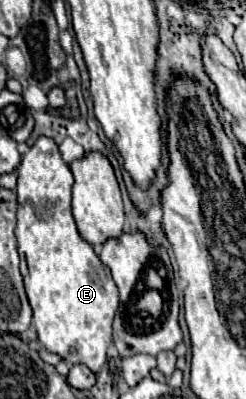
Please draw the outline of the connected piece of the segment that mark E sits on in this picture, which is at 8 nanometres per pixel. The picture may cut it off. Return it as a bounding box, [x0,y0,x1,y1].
[16,137,118,373]

